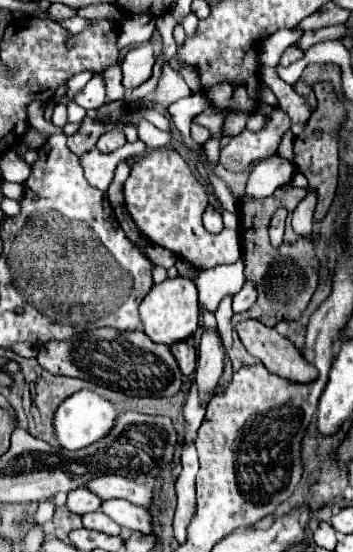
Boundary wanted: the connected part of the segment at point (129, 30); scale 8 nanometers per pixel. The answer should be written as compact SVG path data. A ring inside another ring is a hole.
M128 16L120 24L120 36L118 36L118 50L130 46L130 44L146 44L154 32L154 18L150 16Z

